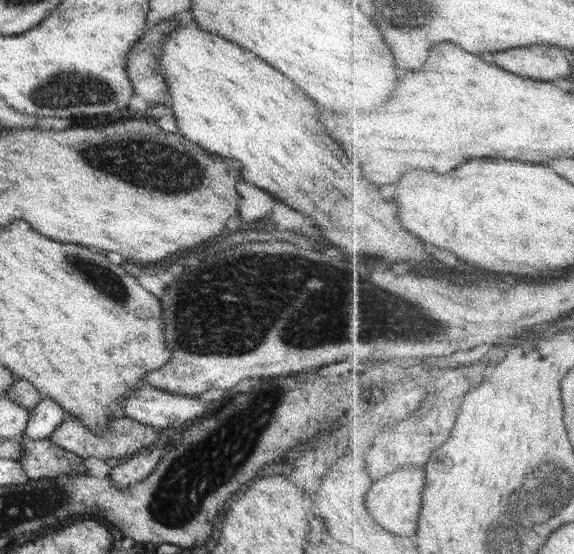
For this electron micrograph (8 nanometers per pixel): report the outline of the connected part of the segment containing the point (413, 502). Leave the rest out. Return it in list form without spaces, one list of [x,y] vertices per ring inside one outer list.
[[[402,469],[402,473],[394,473],[392,477],[386,477],[386,481],[378,481],[374,485],[374,489],[368,495],[368,505],[374,505],[374,513],[378,513],[378,523],[382,523],[388,531],[412,537],[420,529],[426,485],[428,485],[426,469]]]

